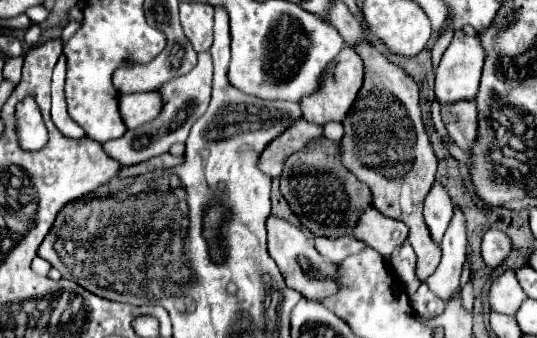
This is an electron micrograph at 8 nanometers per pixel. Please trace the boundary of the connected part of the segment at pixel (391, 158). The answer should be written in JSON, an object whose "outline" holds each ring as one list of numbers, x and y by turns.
{"outline":[[358,42,354,50,364,62,364,84,346,118,342,120,344,136,338,142,340,160,360,182,370,188,372,206,376,210,380,210,388,218,402,220,410,228,408,242,418,256,416,276,424,282,438,268,442,252,432,242,422,218,424,198,434,184,438,164,422,124,418,86,376,46]]}

